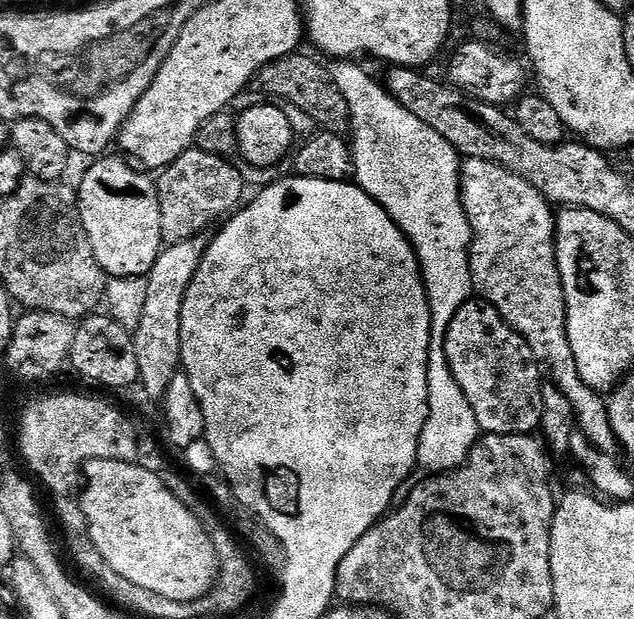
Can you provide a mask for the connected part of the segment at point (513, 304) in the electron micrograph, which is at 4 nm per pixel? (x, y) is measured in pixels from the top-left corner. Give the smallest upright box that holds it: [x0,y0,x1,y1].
[459,157,617,454]

